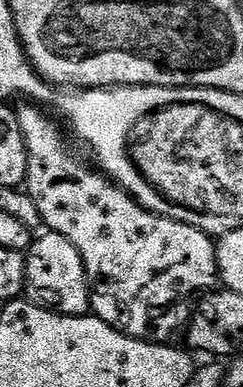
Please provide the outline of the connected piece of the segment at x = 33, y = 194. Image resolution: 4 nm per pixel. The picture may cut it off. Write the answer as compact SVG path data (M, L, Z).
M25 104L22 110L16 111L17 123L23 132L23 140L29 153L29 171L24 185L35 208L39 208L42 223L52 233L67 236L67 240L75 244L89 278L92 313L120 334L137 338L141 342L172 343L173 337L180 330L182 333L183 326L182 323L181 326L177 323L175 315L168 314L165 310L171 309L176 302L181 302L192 294L212 291L218 285L217 247L214 239L209 239L203 231L196 230L185 222L160 218L159 215L144 210L128 189L118 188L100 169L92 165L84 166L79 159L72 158L69 155L70 139L62 123L52 122L41 110L44 109Z

